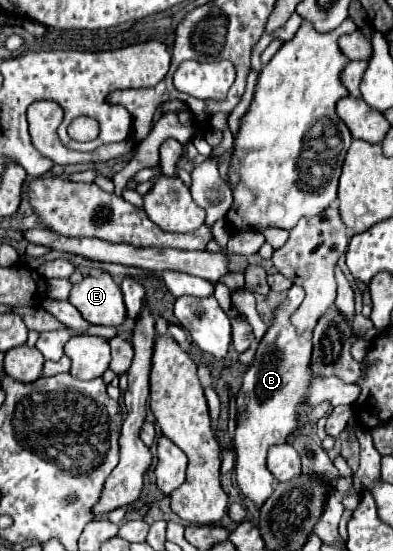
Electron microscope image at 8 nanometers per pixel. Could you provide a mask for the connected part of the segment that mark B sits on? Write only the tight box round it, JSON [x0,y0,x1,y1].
[235,286,361,508]

